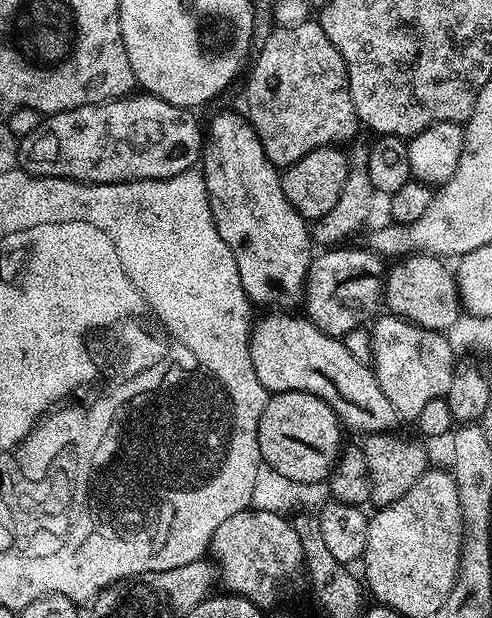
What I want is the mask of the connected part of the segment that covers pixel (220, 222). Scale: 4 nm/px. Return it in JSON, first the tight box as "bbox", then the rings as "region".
{"bbox":[200,111,312,306],"region":[[[241,111],[238,112],[220,113],[211,122],[210,128],[208,124],[208,135],[204,140],[200,171],[208,190],[212,218],[220,238],[228,242],[228,250],[232,250],[232,258],[236,258],[240,282],[255,305],[282,306],[278,304],[294,304],[297,300],[299,303],[304,296],[306,271],[310,269],[312,259],[312,232],[292,202],[284,198],[279,169],[264,154],[264,146],[260,146],[260,138],[249,119]]]}

